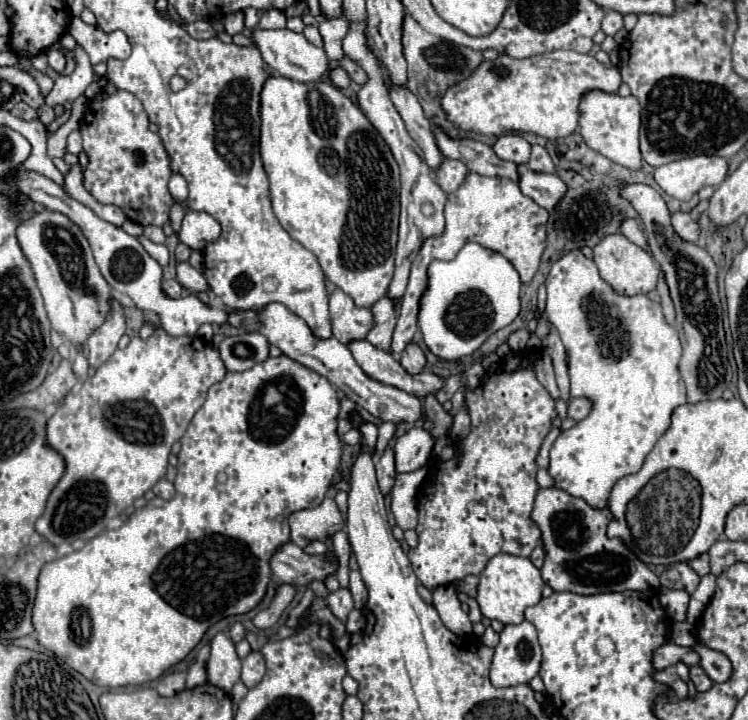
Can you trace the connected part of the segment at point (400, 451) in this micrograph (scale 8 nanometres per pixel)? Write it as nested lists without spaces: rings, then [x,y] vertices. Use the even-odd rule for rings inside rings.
[[[414,427],[408,433],[404,433],[394,445],[396,473],[410,473],[426,465],[432,453],[432,445],[434,445],[432,435],[422,427]]]

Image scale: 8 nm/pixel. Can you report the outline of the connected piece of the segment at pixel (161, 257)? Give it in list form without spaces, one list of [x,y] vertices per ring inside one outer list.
[[[140,235],[138,241],[142,243],[142,247],[144,247],[160,265],[164,265],[164,263],[168,261],[168,249],[166,249],[164,245],[156,245],[156,243],[152,243],[150,239],[146,239],[144,235]]]

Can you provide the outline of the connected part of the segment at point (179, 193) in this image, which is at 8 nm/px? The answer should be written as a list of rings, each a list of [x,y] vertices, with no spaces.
[[[174,173],[170,177],[170,193],[172,193],[174,199],[186,201],[186,197],[188,197],[188,185],[186,185],[186,179],[180,173]]]

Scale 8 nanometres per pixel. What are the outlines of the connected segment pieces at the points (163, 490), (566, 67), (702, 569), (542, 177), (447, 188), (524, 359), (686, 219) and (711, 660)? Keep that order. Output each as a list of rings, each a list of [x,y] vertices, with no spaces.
[[[160,479],[154,487],[152,487],[152,491],[158,495],[158,497],[162,497],[162,499],[172,499],[174,497],[174,485],[168,481],[168,479]]]
[[[548,51],[528,59],[498,55],[492,61],[484,59],[468,79],[448,87],[440,97],[440,107],[448,121],[462,131],[496,137],[520,131],[558,139],[578,129],[578,97],[586,89],[616,93],[620,83],[622,77],[616,67],[606,67],[592,55],[576,51]]]
[[[702,553],[700,557],[696,557],[696,559],[692,559],[692,561],[688,561],[688,565],[700,575],[700,577],[704,577],[704,575],[708,575],[710,573],[710,565],[708,565],[708,553]]]
[[[518,165],[518,177],[520,177],[518,181],[520,191],[548,211],[554,209],[558,197],[566,193],[566,185],[562,185],[562,179],[554,173],[536,173],[526,165]]]
[[[444,159],[444,163],[440,165],[440,169],[436,173],[436,181],[440,183],[444,193],[452,193],[452,191],[456,191],[464,183],[468,173],[470,173],[470,169],[462,161]]]
[[[522,349],[518,353],[518,365],[514,371],[504,371],[504,367],[498,365],[496,369],[486,371],[482,383],[474,391],[466,387],[464,405],[468,409],[472,425],[470,433],[456,445],[456,451],[460,449],[462,457],[458,459],[456,455],[448,461],[438,459],[434,463],[430,483],[418,505],[418,547],[408,551],[408,559],[414,567],[418,581],[430,591],[460,581],[466,575],[480,575],[494,555],[510,553],[518,557],[528,557],[542,537],[540,527],[530,517],[534,499],[540,491],[536,483],[536,457],[544,437],[552,429],[556,407],[554,399],[536,379],[536,357],[538,351]]]
[[[700,201],[694,213],[674,213],[672,215],[672,227],[682,241],[694,243],[698,239],[698,213],[702,213],[702,209],[706,207],[708,207],[708,201]]]
[[[694,645],[694,649],[700,653],[700,657],[702,657],[700,665],[706,669],[706,673],[710,675],[712,681],[724,683],[724,681],[728,681],[732,677],[730,659],[724,653],[708,649],[706,645]]]

